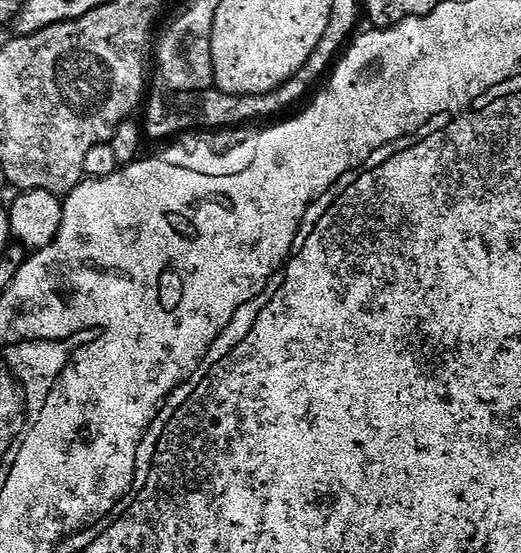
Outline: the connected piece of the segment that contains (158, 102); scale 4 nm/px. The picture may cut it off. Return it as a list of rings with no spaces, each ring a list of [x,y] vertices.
[[[331,9],[330,10],[330,26],[326,26],[326,34],[322,34],[322,38],[320,39],[320,41],[318,42],[318,46],[316,47],[316,49],[314,50],[314,54],[310,54],[310,58],[308,59],[308,61],[306,62],[306,64],[304,66],[302,66],[302,70],[298,70],[298,74],[294,74],[293,76],[291,76],[291,78],[286,81],[285,84],[283,84],[282,86],[278,86],[276,89],[274,89],[272,92],[267,92],[266,94],[254,94],[253,96],[239,96],[238,94],[226,94],[225,92],[222,92],[220,91],[219,88],[215,87],[215,86],[210,86],[209,88],[207,88],[206,90],[202,90],[201,92],[174,92],[174,93],[171,93],[171,94],[163,94],[164,96],[152,96],[152,95],[149,95],[147,97],[147,100],[146,100],[146,107],[143,109],[143,112],[144,112],[144,120],[142,119],[142,132],[143,132],[143,135],[145,137],[147,137],[148,139],[148,136],[150,139],[152,140],[164,140],[167,138],[167,136],[176,136],[179,134],[179,132],[192,132],[195,130],[195,128],[220,128],[219,130],[236,130],[236,129],[239,129],[241,126],[252,126],[252,125],[248,125],[248,124],[252,124],[255,122],[255,120],[268,120],[268,121],[271,121],[273,118],[276,118],[276,117],[279,117],[281,114],[284,114],[284,113],[280,113],[279,112],[284,112],[287,110],[287,108],[292,108],[295,106],[296,103],[299,102],[300,99],[303,98],[304,95],[307,94],[308,91],[310,91],[309,93],[311,93],[313,91],[313,88],[312,88],[312,83],[315,82],[316,79],[319,78],[320,75],[322,75],[321,77],[323,77],[325,75],[325,73],[327,73],[329,71],[329,69],[331,69],[333,67],[333,64],[334,64],[334,61],[337,59],[337,57],[339,57],[341,55],[341,52],[342,52],[342,49],[336,45],[336,11],[334,11],[334,9]]]

